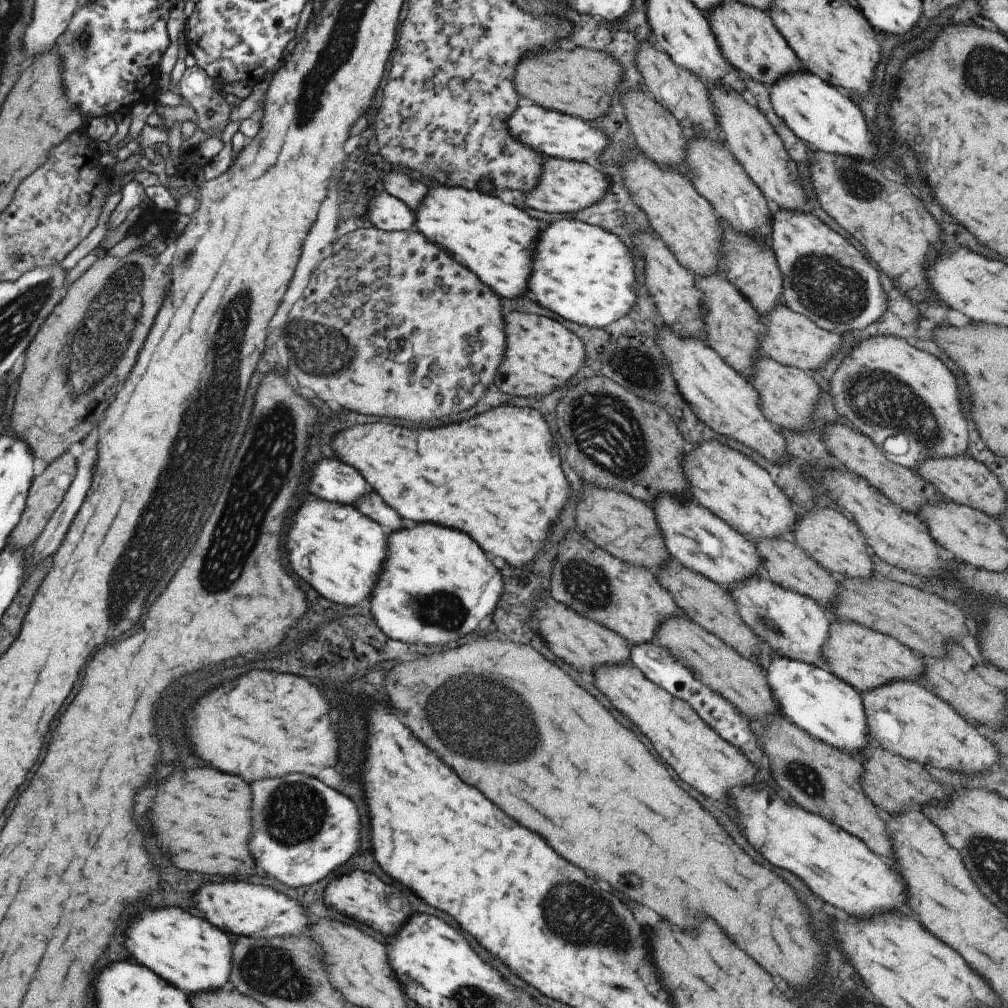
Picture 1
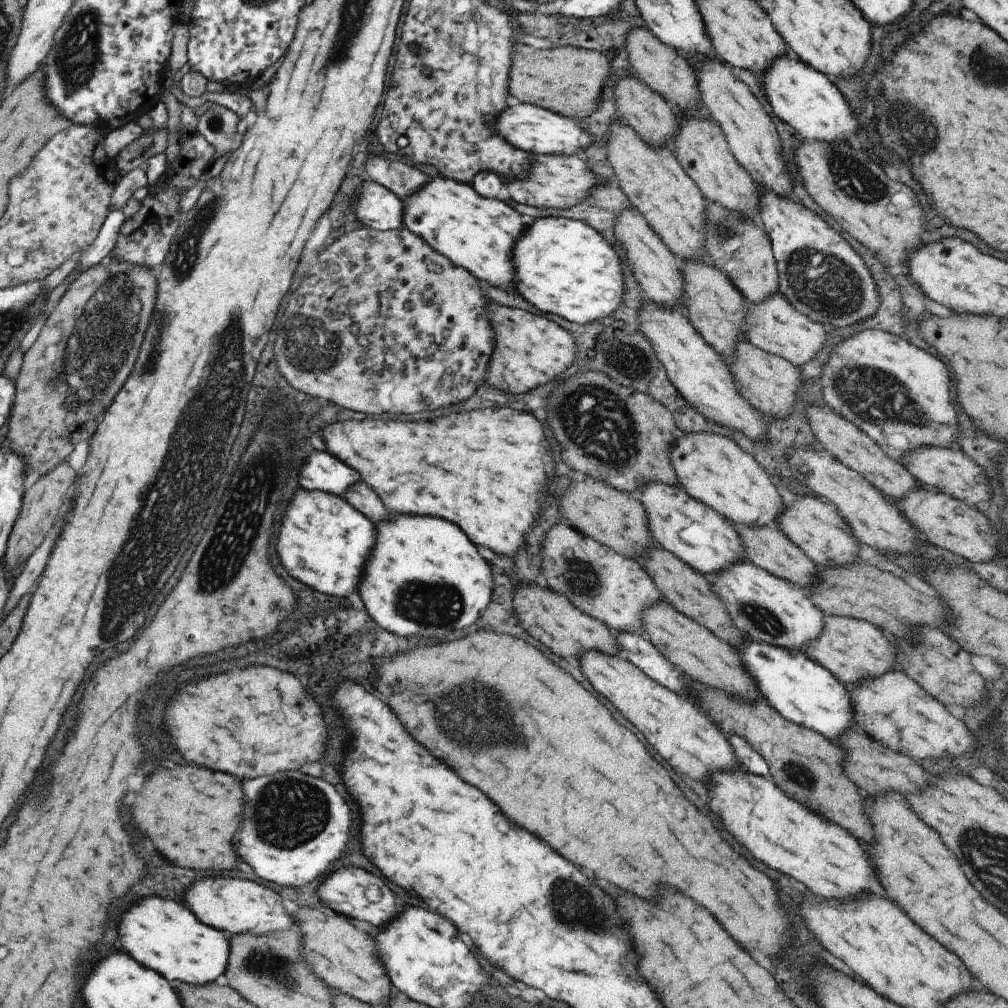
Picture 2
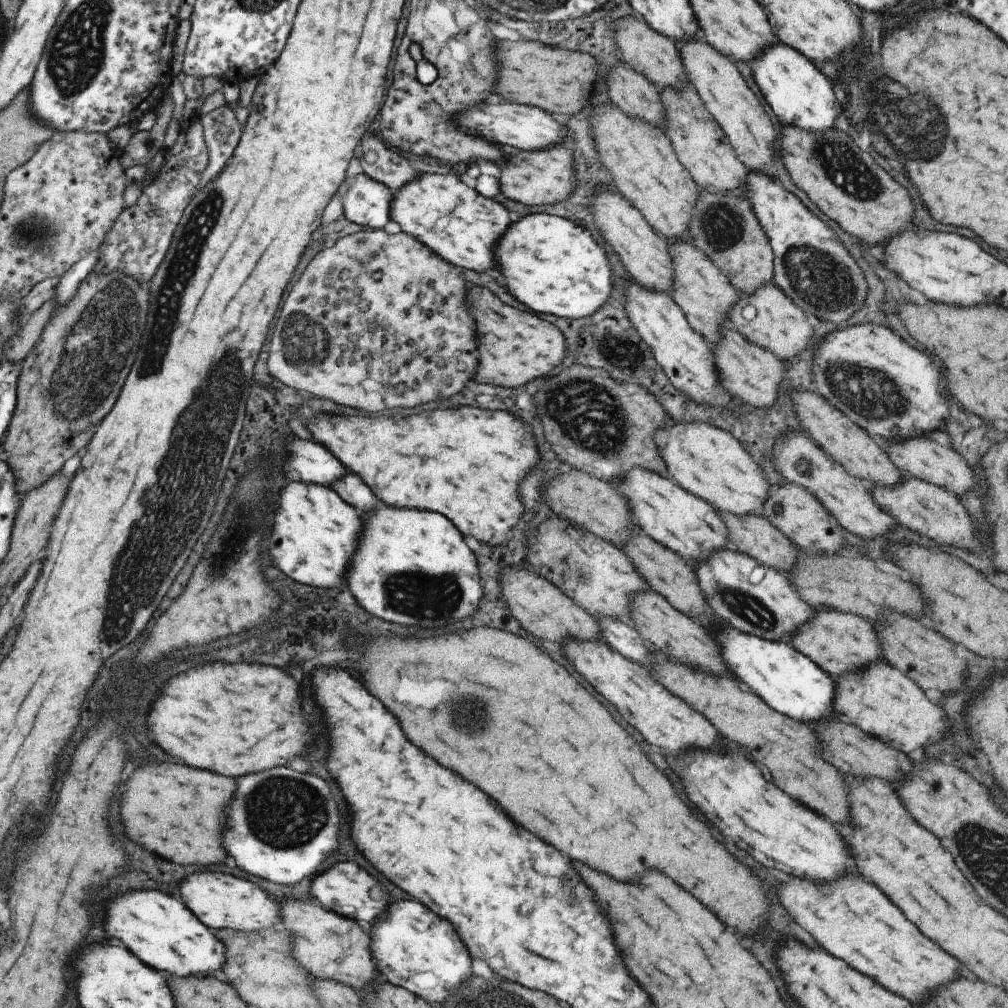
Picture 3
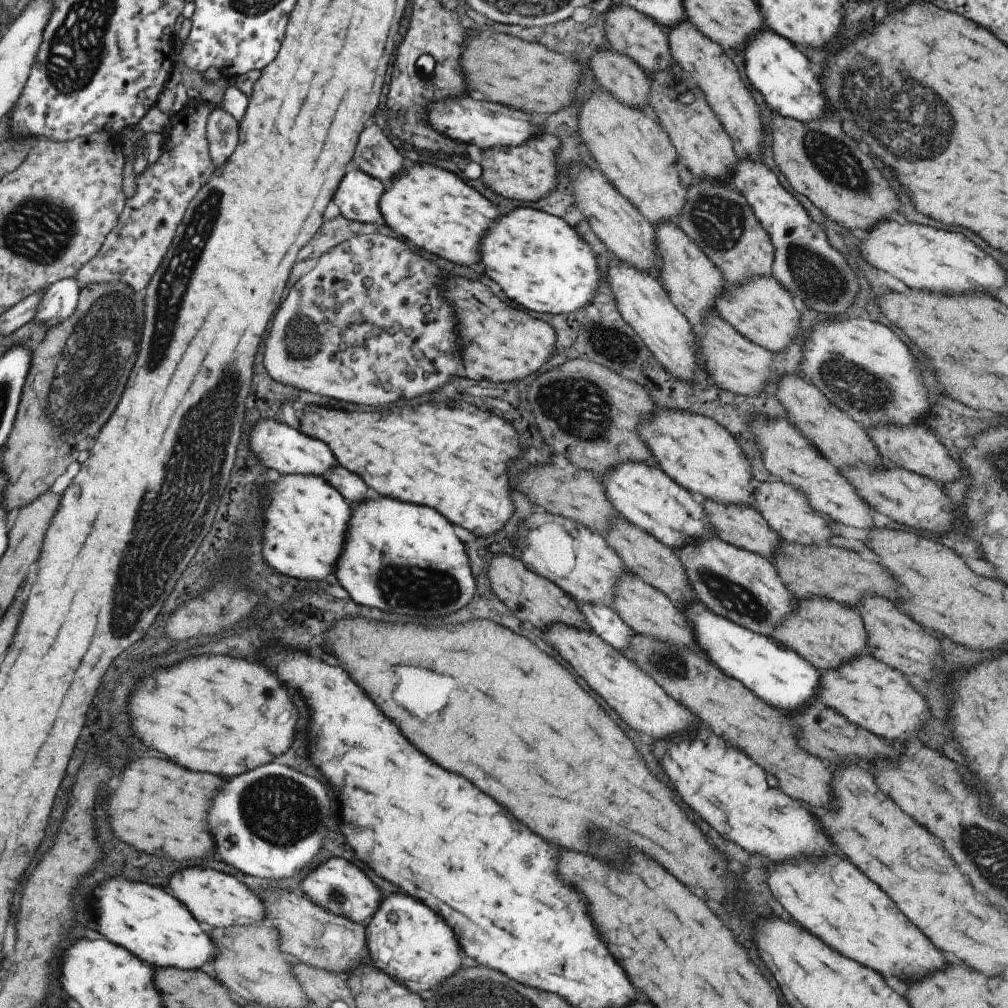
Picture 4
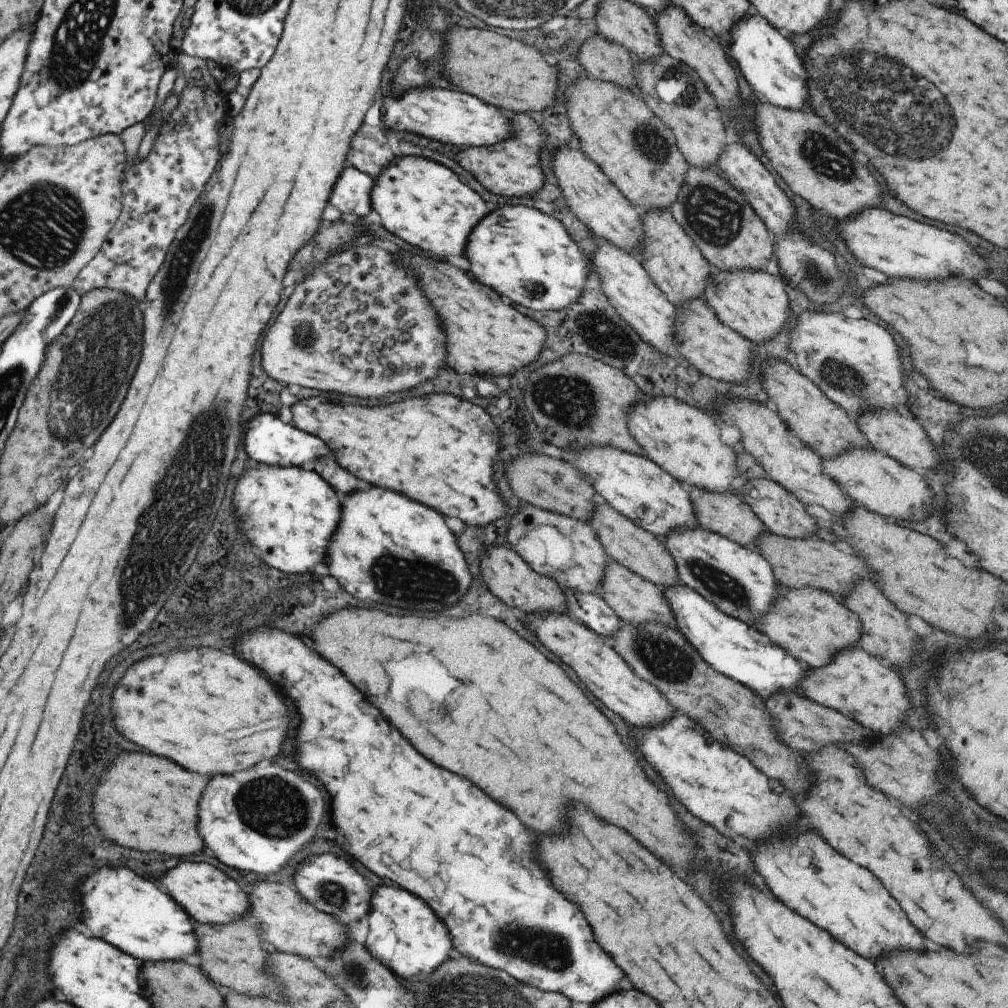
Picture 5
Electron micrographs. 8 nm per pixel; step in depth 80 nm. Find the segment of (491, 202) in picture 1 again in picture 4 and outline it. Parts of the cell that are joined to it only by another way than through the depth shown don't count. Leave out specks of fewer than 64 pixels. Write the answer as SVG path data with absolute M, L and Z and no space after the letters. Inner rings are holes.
M413 163L408 169L403 167L403 171L393 175L384 188L378 202L378 209L387 227L392 231L395 230L395 233L402 236L404 241L409 240L413 246L423 248L435 256L463 266L478 262L477 252L480 236L485 232L489 223L501 214L501 211L483 198L480 192L467 186L455 172L433 164Z

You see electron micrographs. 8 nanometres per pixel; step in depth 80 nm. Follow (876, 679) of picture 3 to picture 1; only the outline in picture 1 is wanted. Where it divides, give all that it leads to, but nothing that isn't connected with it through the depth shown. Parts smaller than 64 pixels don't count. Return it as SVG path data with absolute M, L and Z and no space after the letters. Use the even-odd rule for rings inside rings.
M887 681L861 694L866 732L870 740L886 751L899 757L932 767L949 769L958 773L988 771L997 762L993 746L977 734L963 718L915 681Z

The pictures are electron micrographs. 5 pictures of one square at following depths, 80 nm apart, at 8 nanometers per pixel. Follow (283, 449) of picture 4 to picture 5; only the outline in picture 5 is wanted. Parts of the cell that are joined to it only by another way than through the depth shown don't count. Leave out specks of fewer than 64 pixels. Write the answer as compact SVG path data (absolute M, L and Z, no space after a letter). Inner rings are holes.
M259 412L257 418L253 416L249 420L245 436L243 436L243 450L247 452L249 458L257 460L259 464L298 466L306 469L310 469L310 465L317 457L329 456L327 446L321 442L320 438L303 432L293 425L284 424L276 414L265 412Z

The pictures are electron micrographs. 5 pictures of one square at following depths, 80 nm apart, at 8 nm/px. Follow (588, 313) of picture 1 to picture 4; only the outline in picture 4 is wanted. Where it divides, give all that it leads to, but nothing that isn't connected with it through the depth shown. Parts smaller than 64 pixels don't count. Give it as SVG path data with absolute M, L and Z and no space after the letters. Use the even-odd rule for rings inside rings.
M519 206L493 219L478 242L482 274L525 310L567 314L587 306L599 274L596 256L587 243L562 219L542 210Z

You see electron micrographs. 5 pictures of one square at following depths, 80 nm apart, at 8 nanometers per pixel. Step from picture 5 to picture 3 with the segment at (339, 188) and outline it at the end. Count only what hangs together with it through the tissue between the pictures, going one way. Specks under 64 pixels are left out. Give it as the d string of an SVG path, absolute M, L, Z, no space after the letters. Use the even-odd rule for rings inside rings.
M355 174L347 180L347 190L341 196L343 216L357 225L375 230L383 229L391 220L391 202L392 192L365 174Z

